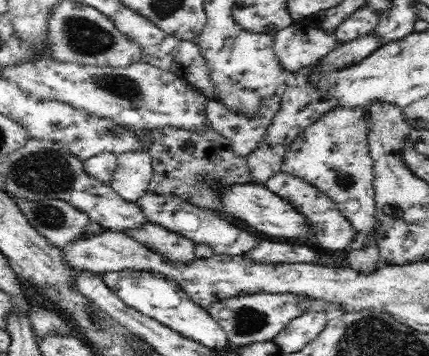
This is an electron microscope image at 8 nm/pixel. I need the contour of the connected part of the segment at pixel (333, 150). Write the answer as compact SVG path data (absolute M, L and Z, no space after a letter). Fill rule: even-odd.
M339 105L295 139L287 149L282 166L282 172L302 179L327 195L357 228L357 241L351 248L358 248L365 234L377 223L372 185L375 163L368 149L367 133L363 107Z

